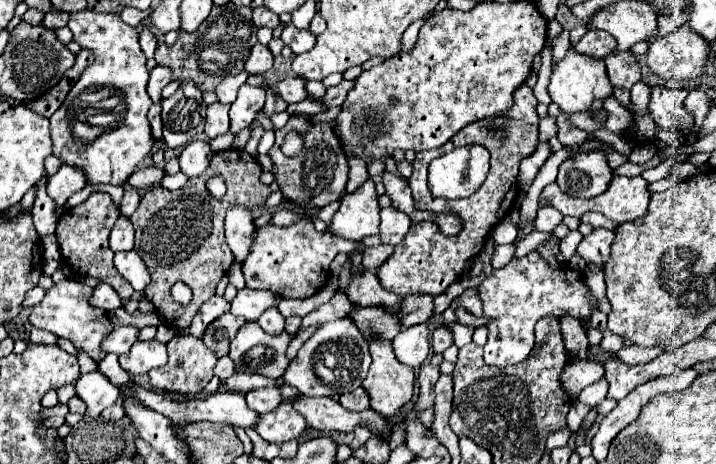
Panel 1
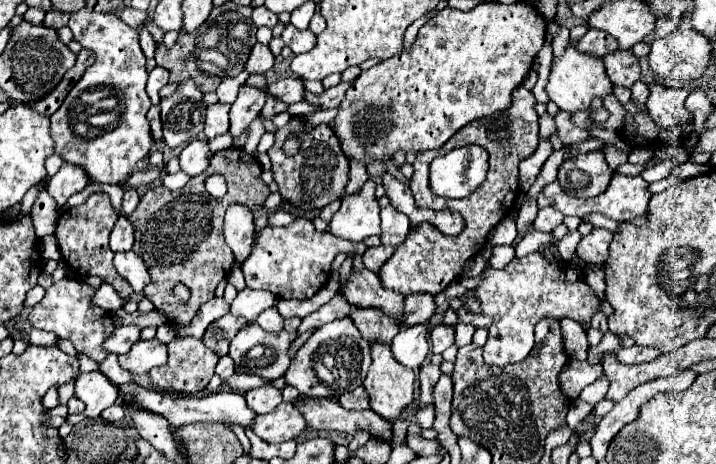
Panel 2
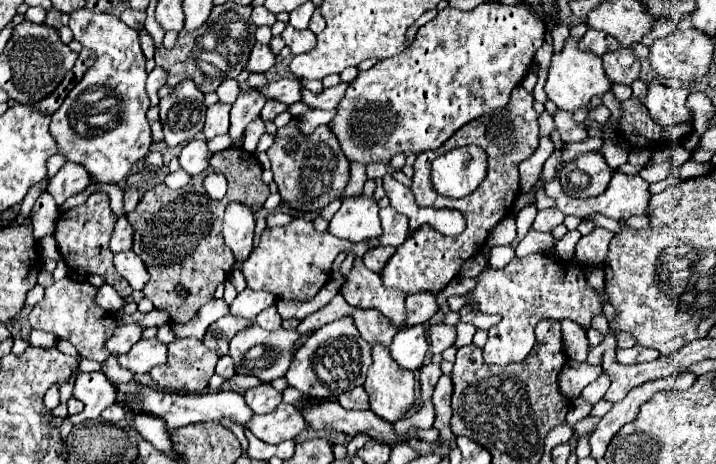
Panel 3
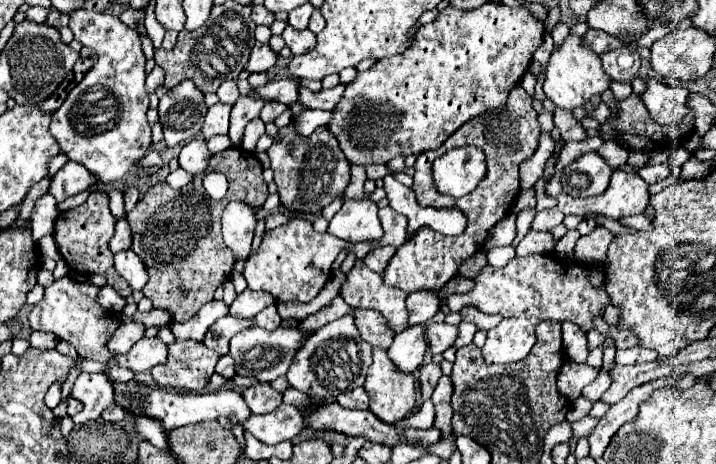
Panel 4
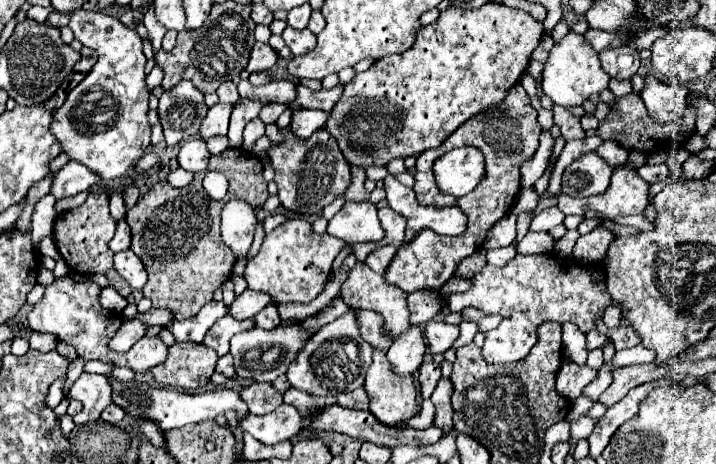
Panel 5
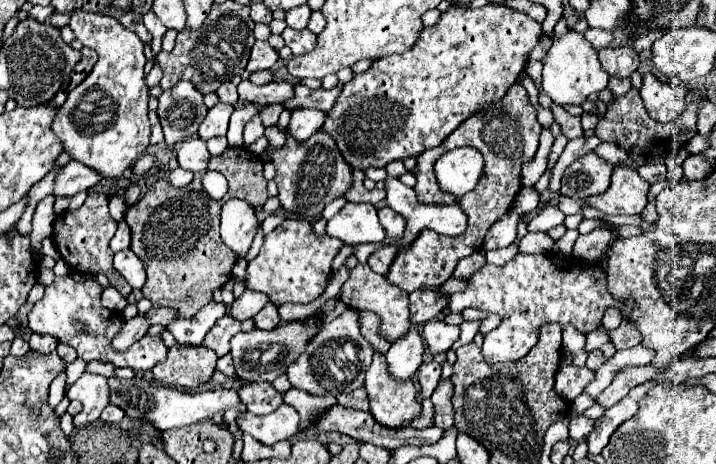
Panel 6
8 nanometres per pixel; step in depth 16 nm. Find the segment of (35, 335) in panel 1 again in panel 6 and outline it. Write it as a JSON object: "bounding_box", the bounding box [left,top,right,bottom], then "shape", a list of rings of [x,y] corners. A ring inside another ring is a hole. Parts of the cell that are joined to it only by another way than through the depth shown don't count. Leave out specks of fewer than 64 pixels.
{"bounding_box":[29,333,57,354],"shape":[[[32,333],[29,340],[30,349],[42,352],[42,354],[49,354],[56,351],[57,345],[56,339],[50,335]]]}

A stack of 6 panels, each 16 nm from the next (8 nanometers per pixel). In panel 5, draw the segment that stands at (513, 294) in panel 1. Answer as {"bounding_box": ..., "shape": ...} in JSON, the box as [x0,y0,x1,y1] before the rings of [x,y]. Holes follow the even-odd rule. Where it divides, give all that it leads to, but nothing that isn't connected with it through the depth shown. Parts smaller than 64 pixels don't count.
{"bounding_box":[448,254,612,364],"shape":[[[530,254],[530,256],[516,256],[512,258],[504,268],[496,268],[486,264],[474,278],[474,286],[464,292],[464,294],[452,294],[448,298],[448,308],[452,312],[460,312],[466,306],[474,306],[486,314],[500,314],[502,322],[498,328],[486,332],[486,342],[482,346],[482,356],[488,364],[508,364],[508,362],[518,362],[536,344],[536,328],[542,322],[574,322],[582,332],[594,330],[594,320],[600,318],[606,310],[606,306],[612,304],[610,294],[606,292],[606,282],[602,280],[600,284],[592,284],[592,272],[594,268],[588,264],[580,264],[574,258],[556,258],[552,254]]]}

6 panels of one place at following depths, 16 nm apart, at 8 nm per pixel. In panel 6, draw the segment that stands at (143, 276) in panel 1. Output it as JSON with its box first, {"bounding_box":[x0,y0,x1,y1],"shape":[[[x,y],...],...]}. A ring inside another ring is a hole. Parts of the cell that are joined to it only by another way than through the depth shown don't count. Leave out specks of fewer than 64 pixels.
{"bounding_box":[114,250,146,290],"shape":[[[124,250],[114,254],[114,268],[116,272],[120,272],[126,282],[134,288],[140,290],[146,282],[146,272],[144,272],[144,264],[140,262],[140,258],[132,252],[132,250]]]}

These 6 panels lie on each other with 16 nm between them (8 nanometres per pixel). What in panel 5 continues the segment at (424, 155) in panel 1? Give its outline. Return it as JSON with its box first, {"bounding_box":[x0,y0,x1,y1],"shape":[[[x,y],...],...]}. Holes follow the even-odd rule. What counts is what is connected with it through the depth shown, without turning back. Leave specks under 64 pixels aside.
{"bounding_box":[384,84,540,292],"shape":[[[516,84],[508,96],[506,102],[500,108],[488,110],[486,114],[478,114],[468,120],[468,124],[462,124],[448,140],[434,150],[422,152],[416,158],[416,184],[414,192],[420,204],[424,206],[456,206],[458,200],[454,196],[442,194],[434,184],[432,164],[438,156],[446,154],[446,150],[458,148],[458,146],[476,146],[486,156],[486,174],[480,180],[480,184],[468,194],[460,198],[460,208],[468,216],[468,228],[460,236],[442,236],[436,232],[418,232],[414,240],[402,244],[392,258],[392,262],[386,268],[384,280],[404,292],[416,292],[416,290],[440,290],[456,272],[458,264],[472,256],[476,250],[482,248],[486,232],[510,212],[510,204],[520,192],[520,164],[534,156],[538,148],[538,136],[540,136],[540,124],[536,120],[536,110],[530,104],[530,96],[526,90]],[[488,124],[488,142],[484,138],[484,128]]]}

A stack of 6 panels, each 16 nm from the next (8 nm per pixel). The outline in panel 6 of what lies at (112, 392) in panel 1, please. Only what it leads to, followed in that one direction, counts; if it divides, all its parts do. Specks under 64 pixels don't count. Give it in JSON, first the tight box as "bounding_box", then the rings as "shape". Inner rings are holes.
{"bounding_box":[66,372,110,426],"shape":[[[84,372],[66,392],[70,400],[82,402],[82,412],[74,416],[76,426],[84,426],[88,422],[96,422],[100,412],[110,404],[110,386],[108,380],[100,374]]]}

